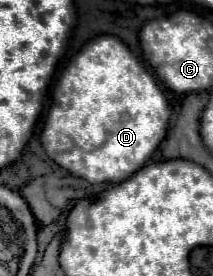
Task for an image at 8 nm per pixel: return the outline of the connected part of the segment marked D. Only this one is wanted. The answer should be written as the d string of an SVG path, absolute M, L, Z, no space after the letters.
M99 35L90 39L70 59L54 87L52 99L54 103L40 135L42 147L54 163L90 183L120 183L128 179L150 159L167 136L171 113L164 93L146 67L130 53L126 43L114 35Z

